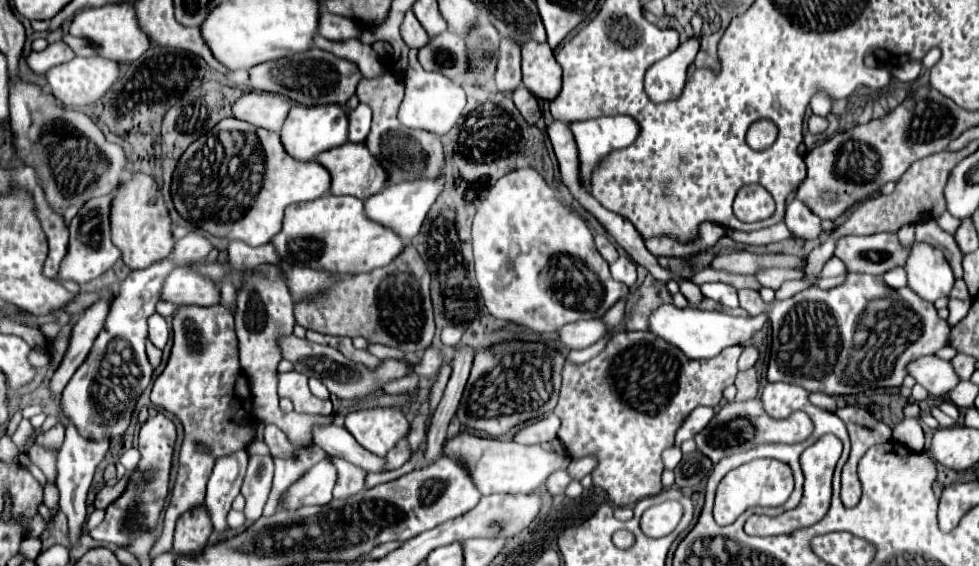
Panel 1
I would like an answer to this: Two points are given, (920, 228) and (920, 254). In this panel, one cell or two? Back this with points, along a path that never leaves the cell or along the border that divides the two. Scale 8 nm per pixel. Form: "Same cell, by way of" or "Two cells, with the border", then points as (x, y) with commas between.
Two cells, with the border (915, 241), (932, 245), (934, 248), (937, 248), (938, 250), (944, 252), (945, 259), (947, 259), (952, 269)

